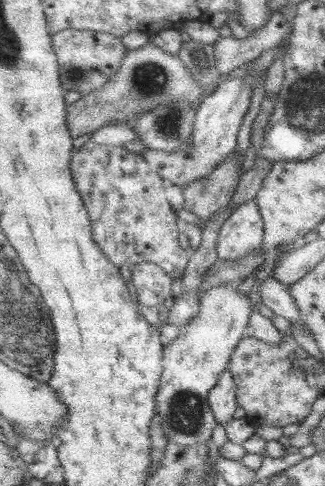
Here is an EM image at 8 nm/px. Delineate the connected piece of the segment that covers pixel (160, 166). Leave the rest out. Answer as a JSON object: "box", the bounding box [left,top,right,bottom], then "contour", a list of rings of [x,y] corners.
{"box":[142,77,251,189],"contour":[[[243,77],[227,78],[212,91],[211,95],[203,95],[195,105],[196,119],[192,128],[191,143],[186,150],[177,150],[175,154],[170,154],[147,147],[142,156],[152,163],[170,185],[176,185],[181,189],[196,179],[210,175],[214,167],[234,150],[235,135],[247,113],[251,96],[251,86]]]}

